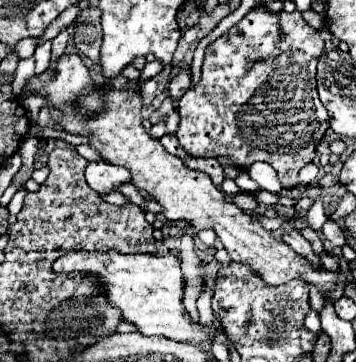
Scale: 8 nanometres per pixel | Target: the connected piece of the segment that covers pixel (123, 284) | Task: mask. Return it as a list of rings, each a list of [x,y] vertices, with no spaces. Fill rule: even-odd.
[[[69,251],[63,257],[59,257],[53,263],[55,273],[81,273],[95,277],[103,293],[107,295],[107,301],[121,311],[121,319],[125,323],[131,323],[137,327],[141,335],[161,335],[167,339],[183,341],[183,343],[209,343],[211,339],[219,339],[219,333],[213,327],[201,327],[199,323],[193,323],[189,319],[189,313],[183,307],[183,293],[185,293],[185,281],[181,271],[181,261],[173,255],[155,257],[155,255],[123,255],[119,251],[105,251],[105,253],[87,253],[87,251]]]

